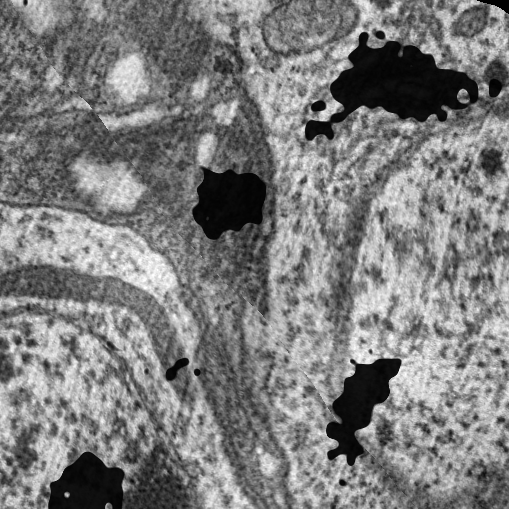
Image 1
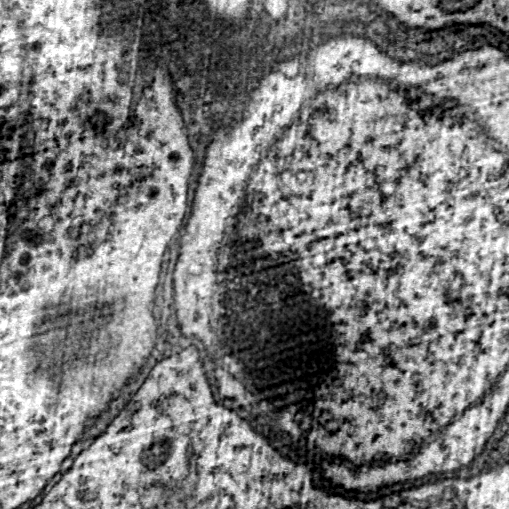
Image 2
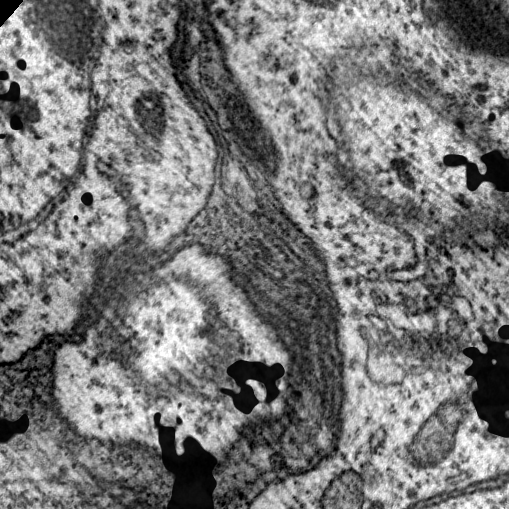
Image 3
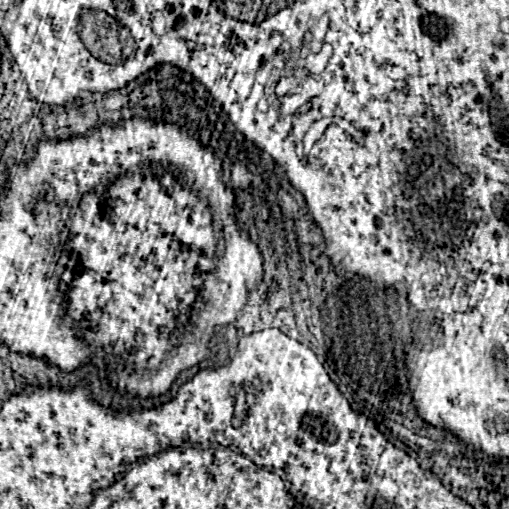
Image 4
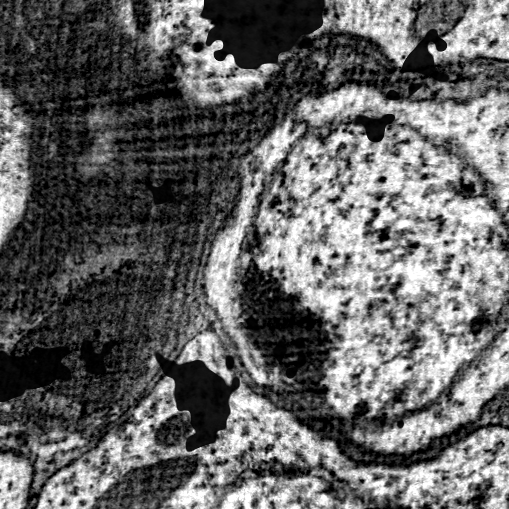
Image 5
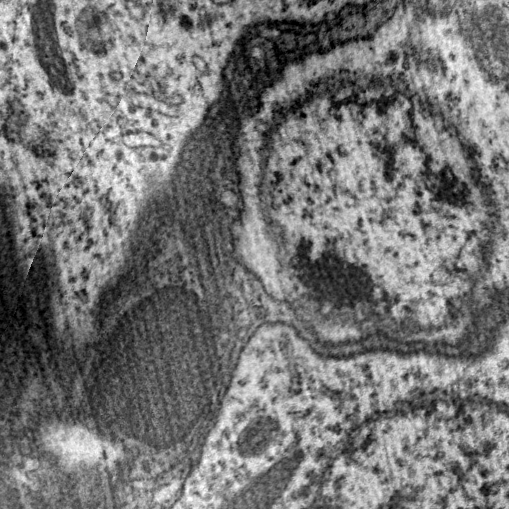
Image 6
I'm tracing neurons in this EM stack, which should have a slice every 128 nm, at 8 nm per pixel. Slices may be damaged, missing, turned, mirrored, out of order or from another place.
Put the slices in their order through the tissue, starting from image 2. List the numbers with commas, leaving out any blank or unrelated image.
2, 5, 6, 4, 3, 1

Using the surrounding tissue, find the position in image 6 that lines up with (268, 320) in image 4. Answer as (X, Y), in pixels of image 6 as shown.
(277, 309)

